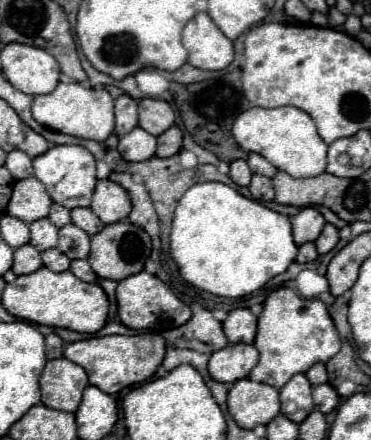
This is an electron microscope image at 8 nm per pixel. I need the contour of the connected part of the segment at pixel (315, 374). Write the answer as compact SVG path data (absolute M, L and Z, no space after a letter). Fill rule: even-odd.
M316 363L316 365L312 365L312 367L306 371L306 377L308 377L308 381L310 381L312 385L326 383L328 377L326 377L326 367L324 367L324 363Z

